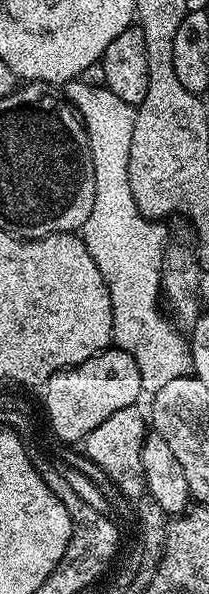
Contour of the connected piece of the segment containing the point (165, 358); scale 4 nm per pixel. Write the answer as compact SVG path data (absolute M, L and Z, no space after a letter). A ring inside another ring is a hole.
M72 79L70 83L64 84L63 94L69 100L73 110L81 117L81 124L84 125L87 133L91 165L95 173L95 205L91 205L91 217L87 217L79 234L85 240L87 253L91 253L91 261L99 265L99 273L103 273L103 281L109 290L113 310L113 343L120 351L126 351L131 353L131 357L135 357L135 365L139 365L142 392L156 393L159 389L163 389L163 385L175 381L175 377L190 374L193 370L193 358L182 332L163 310L161 262L167 246L166 224L145 219L143 213L139 213L139 205L135 205L135 197L131 193L129 158L131 157L131 137L135 133L137 107L115 97L115 93L111 93L104 85L100 87L87 85L80 79Z

